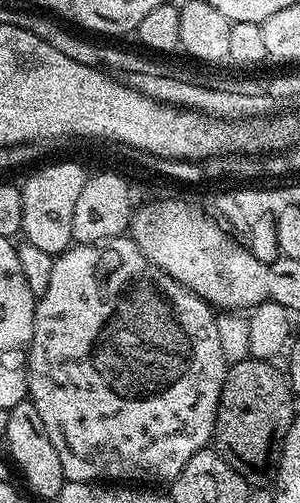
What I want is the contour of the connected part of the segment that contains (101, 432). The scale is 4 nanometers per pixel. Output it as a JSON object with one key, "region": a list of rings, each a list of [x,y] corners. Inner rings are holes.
{"region":[[[129,236],[107,238],[105,242],[97,244],[74,244],[54,258],[48,290],[37,299],[34,308],[34,334],[28,347],[28,398],[36,404],[36,412],[40,412],[44,428],[48,428],[48,440],[52,440],[52,448],[56,448],[60,456],[60,468],[64,468],[67,482],[105,480],[110,484],[173,483],[174,478],[180,476],[184,464],[188,464],[196,452],[211,445],[227,367],[224,348],[220,348],[218,318],[210,303],[156,268],[156,264],[150,262],[150,257]]]}

